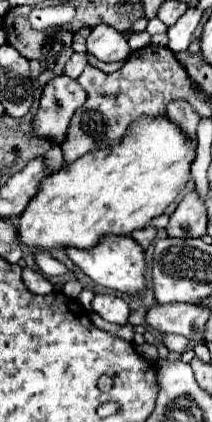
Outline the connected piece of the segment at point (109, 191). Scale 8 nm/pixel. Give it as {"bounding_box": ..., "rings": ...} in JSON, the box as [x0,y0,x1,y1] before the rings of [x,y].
{"bounding_box":[18,116,196,250],"rings":[[[142,116],[140,120],[136,120],[132,124],[130,132],[126,134],[126,138],[118,146],[112,146],[112,148],[106,148],[106,150],[88,152],[80,160],[76,160],[72,164],[64,164],[58,172],[46,176],[46,180],[42,180],[42,184],[40,184],[38,194],[30,200],[30,204],[26,206],[26,210],[18,218],[18,240],[24,246],[36,248],[36,250],[52,250],[52,248],[82,248],[82,250],[90,250],[90,248],[94,248],[98,244],[98,240],[102,236],[130,236],[134,230],[146,228],[154,216],[160,216],[174,202],[174,198],[180,194],[180,190],[186,186],[186,182],[190,178],[190,164],[194,162],[194,158],[196,158],[196,144],[192,144],[190,140],[186,140],[186,136],[170,122],[168,116],[158,116],[158,118]]]}

